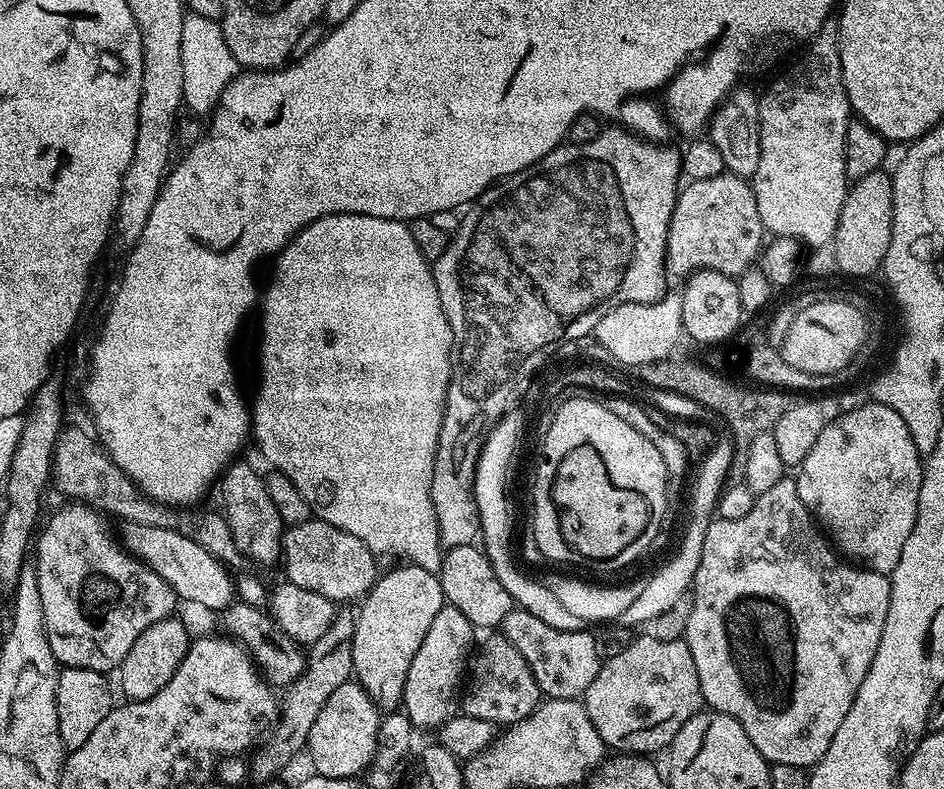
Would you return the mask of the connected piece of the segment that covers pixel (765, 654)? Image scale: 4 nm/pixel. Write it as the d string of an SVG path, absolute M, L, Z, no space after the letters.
M785 478L774 482L770 490L757 495L754 506L750 506L749 512L735 522L713 519L706 530L706 538L702 542L702 558L698 562L696 576L692 579L692 609L683 638L690 650L690 658L694 658L694 670L698 670L698 682L704 695L704 704L711 711L734 718L738 726L746 730L746 738L754 742L758 754L762 754L769 765L785 764L805 770L811 769L822 758L822 754L830 750L830 742L834 742L834 734L838 734L842 718L850 714L850 706L854 706L858 686L862 686L862 678L866 678L866 670L870 670L870 662L874 662L874 654L878 654L878 642L882 642L882 626L886 626L886 614L890 610L891 589L891 579L885 573L871 572L863 566L853 566L837 555L812 513L802 502L802 498L798 498L795 479Z

